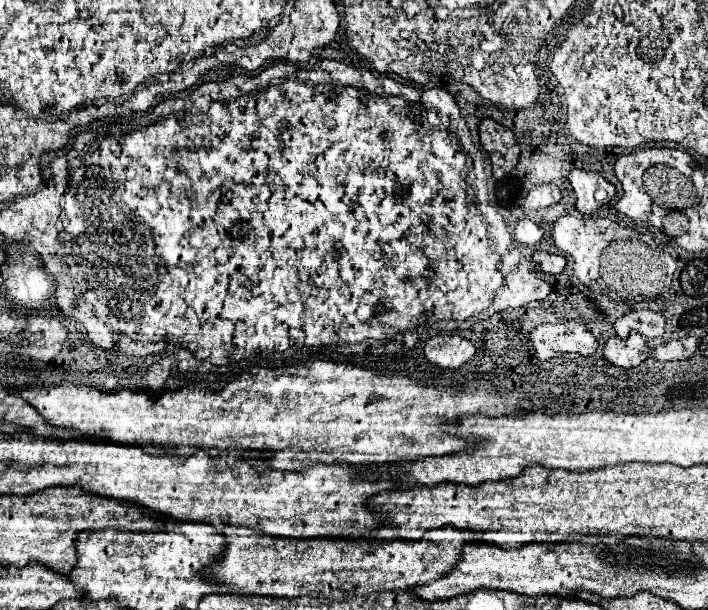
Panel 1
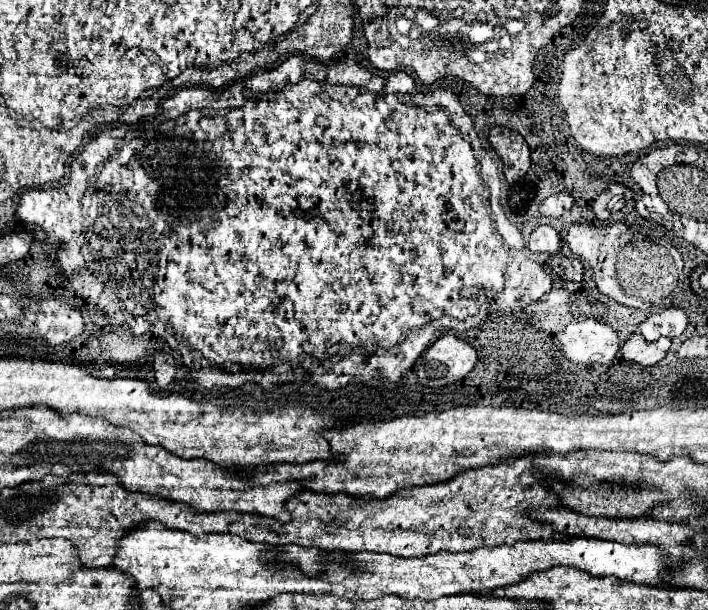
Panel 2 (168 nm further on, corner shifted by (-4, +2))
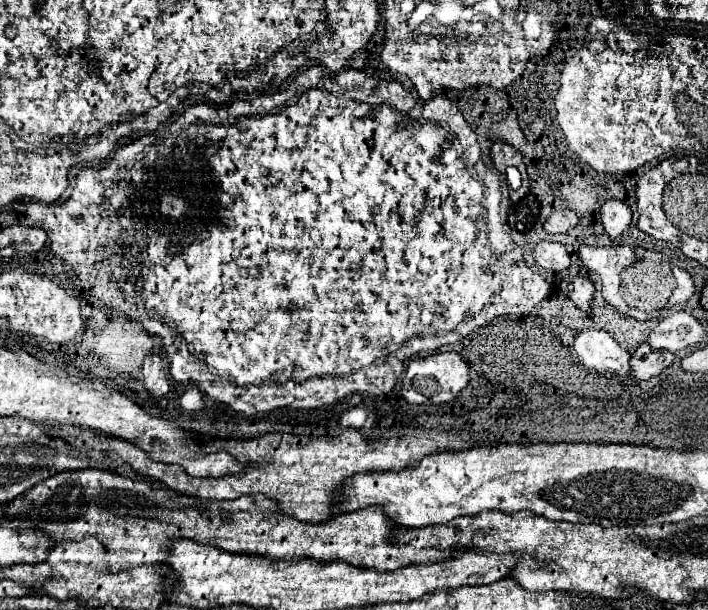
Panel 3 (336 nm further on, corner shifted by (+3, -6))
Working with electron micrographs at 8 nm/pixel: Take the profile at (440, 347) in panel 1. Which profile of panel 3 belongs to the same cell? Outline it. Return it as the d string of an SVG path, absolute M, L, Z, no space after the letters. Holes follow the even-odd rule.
M438 352L426 358L416 358L410 362L406 376L402 380L402 396L408 404L424 404L424 402L450 402L460 390L468 384L468 364L456 352Z

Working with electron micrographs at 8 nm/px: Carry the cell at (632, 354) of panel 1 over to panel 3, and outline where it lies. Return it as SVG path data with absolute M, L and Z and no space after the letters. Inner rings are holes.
M642 344L642 346L638 346L638 350L634 354L632 376L636 376L638 380L650 380L654 376L660 376L674 362L676 362L676 356L672 352L652 350L652 346Z

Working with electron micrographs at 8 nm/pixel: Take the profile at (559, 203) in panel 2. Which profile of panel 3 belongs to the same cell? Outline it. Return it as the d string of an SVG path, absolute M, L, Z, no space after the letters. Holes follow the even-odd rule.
M556 210L552 212L552 216L546 220L544 230L548 234L564 234L570 228L574 228L578 224L578 216L572 210Z

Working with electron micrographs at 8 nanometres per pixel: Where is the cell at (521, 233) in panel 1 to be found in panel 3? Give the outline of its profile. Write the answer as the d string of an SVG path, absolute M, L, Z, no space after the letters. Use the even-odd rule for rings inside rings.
M540 242L534 248L534 260L538 266L554 272L562 272L570 268L570 254L566 246L560 242Z

